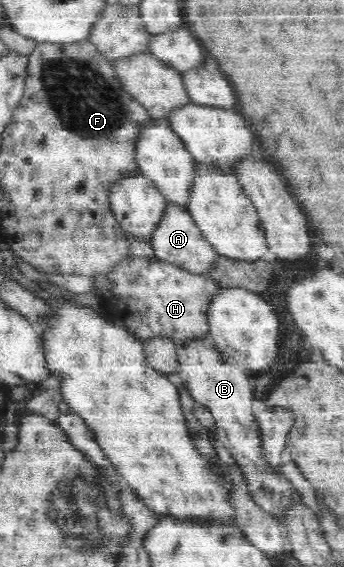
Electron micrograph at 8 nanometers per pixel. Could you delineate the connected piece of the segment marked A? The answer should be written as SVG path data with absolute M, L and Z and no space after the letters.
M169 204L165 217L150 243L156 252L157 259L177 265L183 270L193 274L207 275L217 265L218 258L222 257L216 248L206 241L205 235L200 231L191 213L184 207Z

